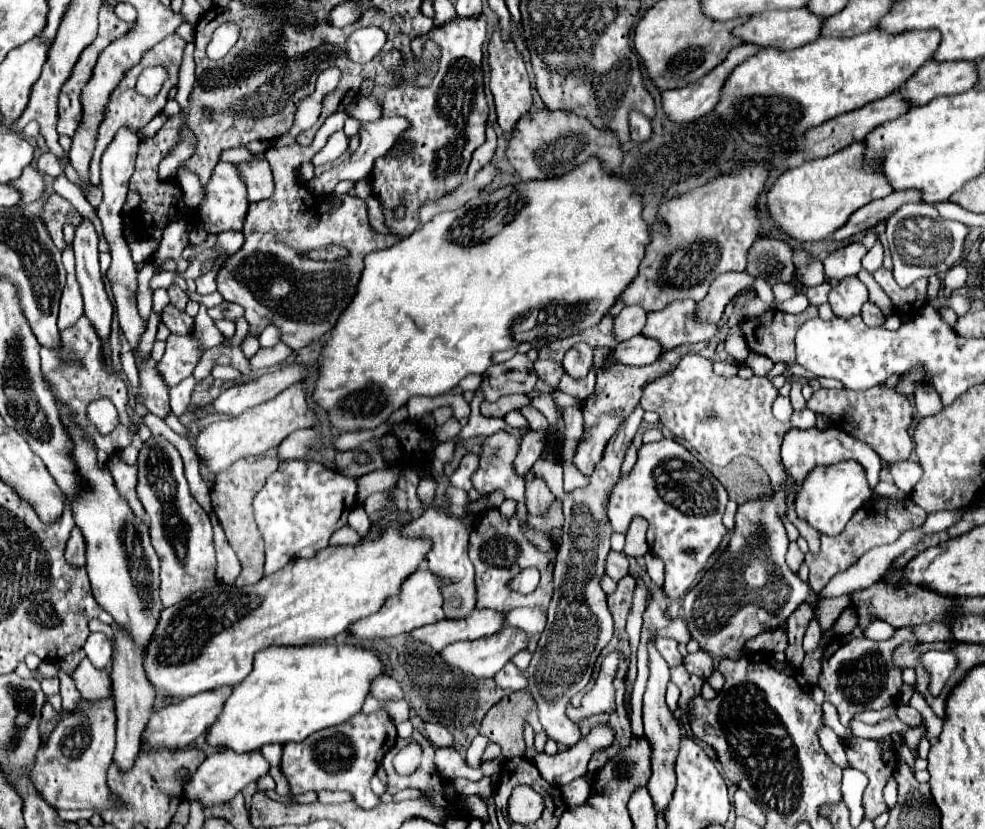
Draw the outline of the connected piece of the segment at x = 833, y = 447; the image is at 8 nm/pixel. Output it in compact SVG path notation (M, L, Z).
M841 428L789 430L785 434L783 446L781 446L781 458L783 458L783 464L789 472L789 476L797 484L801 484L815 466L833 466L841 460L857 460L865 468L871 488L875 488L875 484L879 482L879 472L881 472L881 458L877 456L877 452L869 444L853 438L851 434L845 434L845 430L841 430Z

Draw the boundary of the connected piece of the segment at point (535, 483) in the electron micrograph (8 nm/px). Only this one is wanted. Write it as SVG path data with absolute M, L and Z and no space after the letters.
M531 474L525 476L525 484L527 484L527 510L531 514L545 514L545 510L549 510L549 506L555 502L555 496L551 494L551 490L545 486L543 480L533 478Z

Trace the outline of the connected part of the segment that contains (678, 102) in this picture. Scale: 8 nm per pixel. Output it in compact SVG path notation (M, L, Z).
M753 44L737 46L733 52L729 52L729 56L725 58L725 62L721 62L721 66L717 66L717 70L711 70L711 74L707 74L705 78L701 78L701 80L697 80L697 82L691 82L691 84L687 84L687 86L683 86L683 88L675 88L675 90L665 90L665 92L661 92L661 104L663 104L663 112L665 112L667 120L673 122L673 124L691 124L691 122L695 122L697 118L703 118L705 114L709 114L709 112L715 108L715 104L719 102L721 88L723 88L727 76L731 74L731 70L733 70L739 62L743 62L745 58L749 58L751 54L755 54L755 52L759 52L759 50L761 50L761 48L759 48L759 46L753 46Z

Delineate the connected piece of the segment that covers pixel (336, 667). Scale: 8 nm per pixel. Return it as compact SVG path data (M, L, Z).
M307 644L307 646L271 646L269 650L257 652L253 660L251 674L233 688L227 704L223 704L221 714L207 730L207 744L231 748L233 752L253 752L265 744L285 744L303 742L309 734L323 728L331 728L347 722L363 706L369 694L371 680L383 672L383 662L369 650L357 646L333 646L333 644Z

